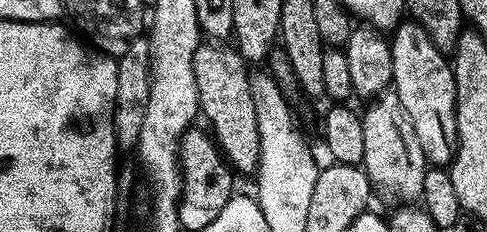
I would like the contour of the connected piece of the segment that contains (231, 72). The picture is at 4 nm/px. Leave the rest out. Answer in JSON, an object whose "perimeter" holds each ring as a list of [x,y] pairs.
{"perimeter":[[[202,43],[197,47],[193,57],[193,71],[197,80],[197,94],[200,96],[200,109],[204,117],[208,116],[214,140],[231,168],[235,172],[237,169],[240,173],[255,174],[260,164],[260,147],[254,99],[251,97],[252,77],[244,58],[235,48],[227,49],[226,45]]]}

